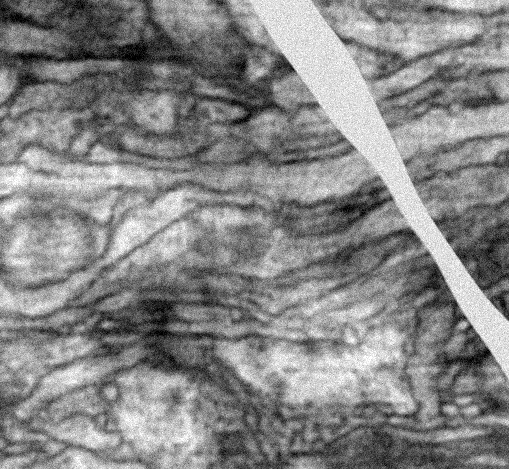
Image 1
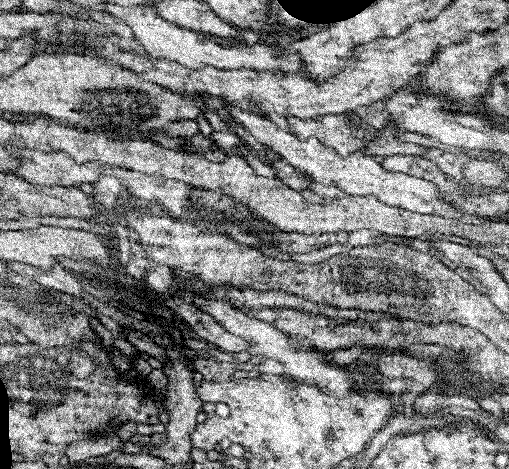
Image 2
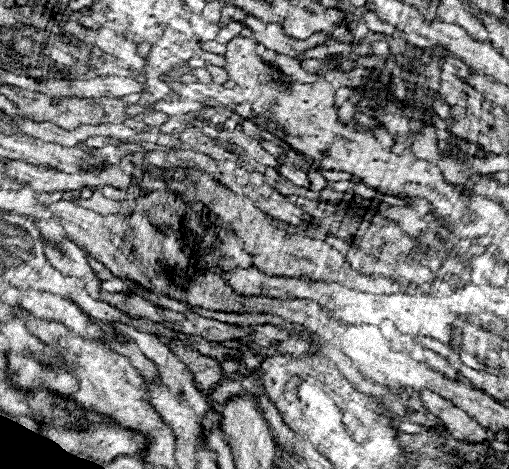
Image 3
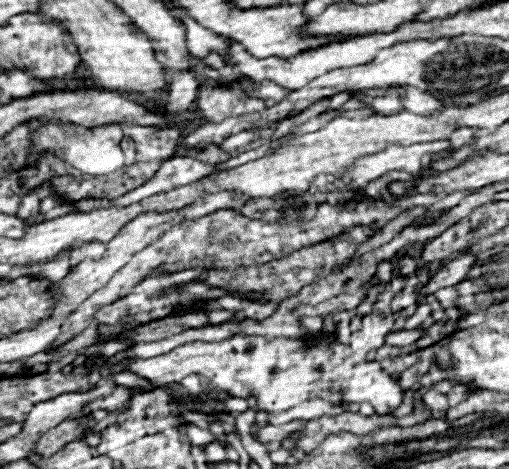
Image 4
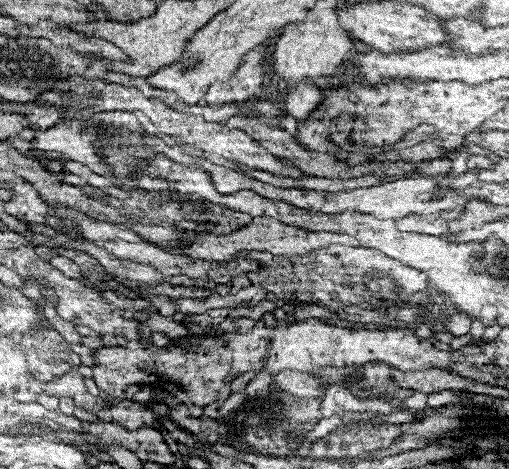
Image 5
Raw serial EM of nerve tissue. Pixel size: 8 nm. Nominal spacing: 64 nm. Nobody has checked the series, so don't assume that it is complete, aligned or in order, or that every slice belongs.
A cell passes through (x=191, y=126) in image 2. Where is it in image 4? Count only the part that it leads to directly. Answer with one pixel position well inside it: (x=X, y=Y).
(x=414, y=100)

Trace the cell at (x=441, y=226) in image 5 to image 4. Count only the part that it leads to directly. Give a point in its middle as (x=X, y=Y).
(x=92, y=250)

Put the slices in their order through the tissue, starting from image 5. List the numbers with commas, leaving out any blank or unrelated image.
5, 3, 4, 1, 2

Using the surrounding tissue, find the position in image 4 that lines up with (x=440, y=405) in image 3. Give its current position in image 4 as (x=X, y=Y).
(x=22, y=226)

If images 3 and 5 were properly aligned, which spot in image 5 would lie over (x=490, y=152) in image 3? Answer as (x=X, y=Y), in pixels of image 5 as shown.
(x=381, y=411)

